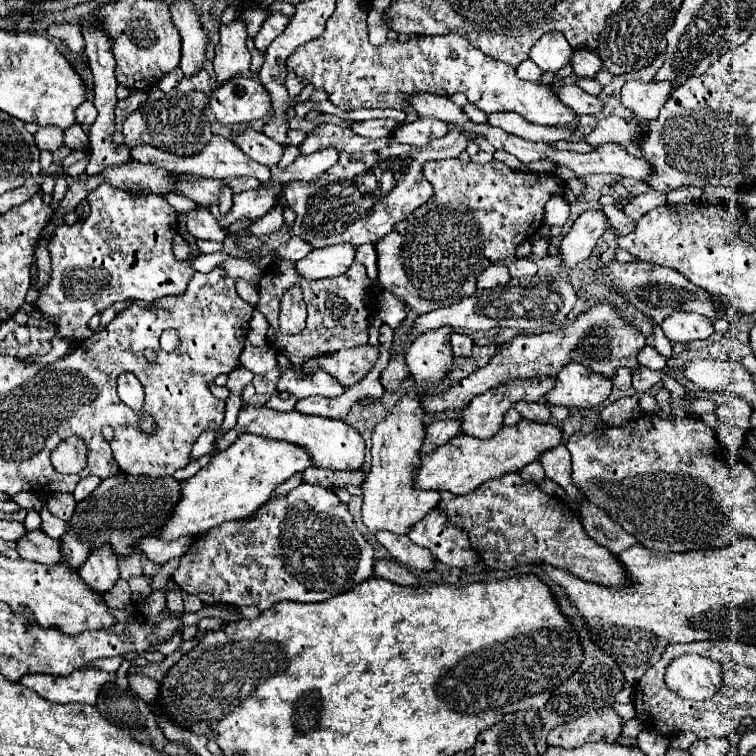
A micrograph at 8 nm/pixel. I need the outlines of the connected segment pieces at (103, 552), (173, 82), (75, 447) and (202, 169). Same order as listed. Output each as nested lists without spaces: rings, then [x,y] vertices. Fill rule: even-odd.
[[[106,544],[96,548],[78,572],[80,572],[82,580],[98,592],[108,592],[120,576],[118,564],[116,564],[116,554]]]
[[[176,68],[170,73],[166,74],[160,82],[158,82],[158,88],[162,88],[164,92],[172,90],[174,86],[178,85],[178,82],[183,78],[183,73],[180,68]]]
[[[80,438],[64,440],[50,456],[52,466],[62,474],[76,474],[86,464],[86,446]]]
[[[212,134],[212,142],[208,146],[204,146],[204,150],[200,150],[200,154],[192,154],[188,158],[180,158],[176,154],[158,150],[154,146],[134,146],[130,152],[132,160],[138,160],[142,164],[154,164],[160,166],[168,172],[174,174],[194,174],[194,176],[204,176],[204,178],[234,178],[234,176],[252,176],[258,178],[260,182],[270,182],[271,171],[268,166],[260,166],[260,162],[252,162],[252,158],[248,158],[238,146],[234,146],[228,138],[220,136],[220,134]]]

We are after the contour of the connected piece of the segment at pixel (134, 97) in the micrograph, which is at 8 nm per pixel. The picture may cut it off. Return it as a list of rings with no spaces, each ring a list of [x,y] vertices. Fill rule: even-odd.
[[[132,90],[129,96],[122,100],[122,105],[115,107],[115,126],[114,136],[116,142],[124,144],[124,136],[122,136],[122,122],[124,118],[129,116],[134,110],[138,109],[140,105],[144,104],[148,99],[148,93],[146,91],[134,91]]]

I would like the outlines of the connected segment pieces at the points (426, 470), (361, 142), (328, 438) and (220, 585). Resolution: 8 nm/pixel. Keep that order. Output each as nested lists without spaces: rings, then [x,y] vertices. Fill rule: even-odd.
[[[520,420],[516,426],[504,426],[492,438],[472,438],[470,434],[460,434],[440,446],[430,454],[422,454],[422,466],[416,476],[416,488],[422,490],[450,490],[454,494],[468,494],[490,478],[498,478],[506,472],[518,472],[528,466],[540,454],[562,444],[562,430],[554,424]]]
[[[320,124],[314,132],[306,136],[300,144],[302,154],[312,154],[318,148],[332,146],[340,150],[340,160],[332,170],[326,170],[318,180],[312,182],[290,182],[284,184],[282,198],[296,212],[296,222],[290,228],[290,234],[308,240],[314,248],[324,248],[332,244],[352,242],[356,246],[364,242],[380,242],[396,222],[402,222],[412,214],[412,210],[424,206],[432,196],[432,186],[416,186],[416,180],[424,180],[422,166],[428,160],[442,158],[458,158],[460,152],[466,150],[468,138],[464,132],[450,130],[444,138],[436,138],[428,142],[428,146],[408,146],[398,144],[392,138],[368,140],[360,138],[348,128],[334,124]],[[382,166],[386,172],[392,172],[394,186],[390,190],[382,190],[380,180],[374,176],[374,168]]]
[[[246,406],[240,410],[238,424],[224,436],[218,438],[218,448],[224,450],[234,442],[240,434],[256,434],[256,436],[266,436],[272,440],[286,440],[296,446],[302,446],[310,454],[314,454],[314,466],[318,468],[328,468],[328,470],[360,470],[364,464],[364,438],[362,434],[346,424],[344,420],[332,420],[332,418],[316,418],[316,416],[306,416],[296,410],[292,412],[278,412],[268,406]]]
[[[302,482],[286,496],[272,496],[250,520],[224,522],[196,538],[190,550],[180,558],[172,580],[184,592],[198,596],[204,604],[256,606],[258,610],[266,610],[282,600],[322,602],[348,592],[372,576],[372,564],[374,546],[356,530],[348,506],[338,500],[334,490]]]

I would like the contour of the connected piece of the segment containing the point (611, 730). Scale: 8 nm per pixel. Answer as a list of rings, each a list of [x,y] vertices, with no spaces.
[[[600,708],[588,712],[574,722],[556,726],[548,734],[548,744],[562,748],[578,748],[586,742],[616,742],[622,732],[624,720],[616,714],[614,708]]]

